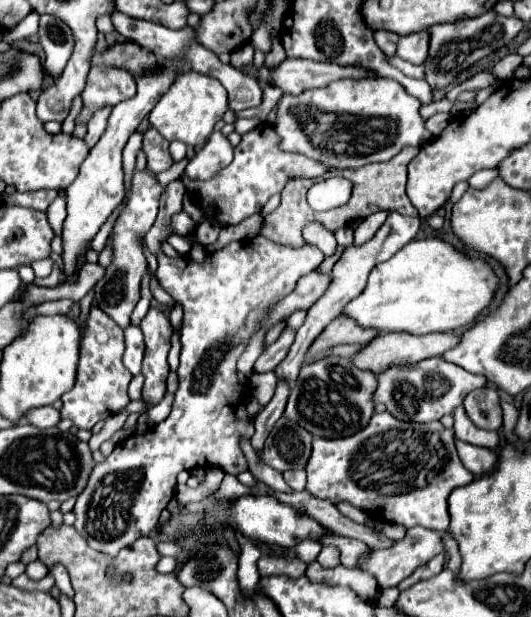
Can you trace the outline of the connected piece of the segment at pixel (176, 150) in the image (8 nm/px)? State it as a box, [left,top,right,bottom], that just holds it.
[169,141,187,162]

